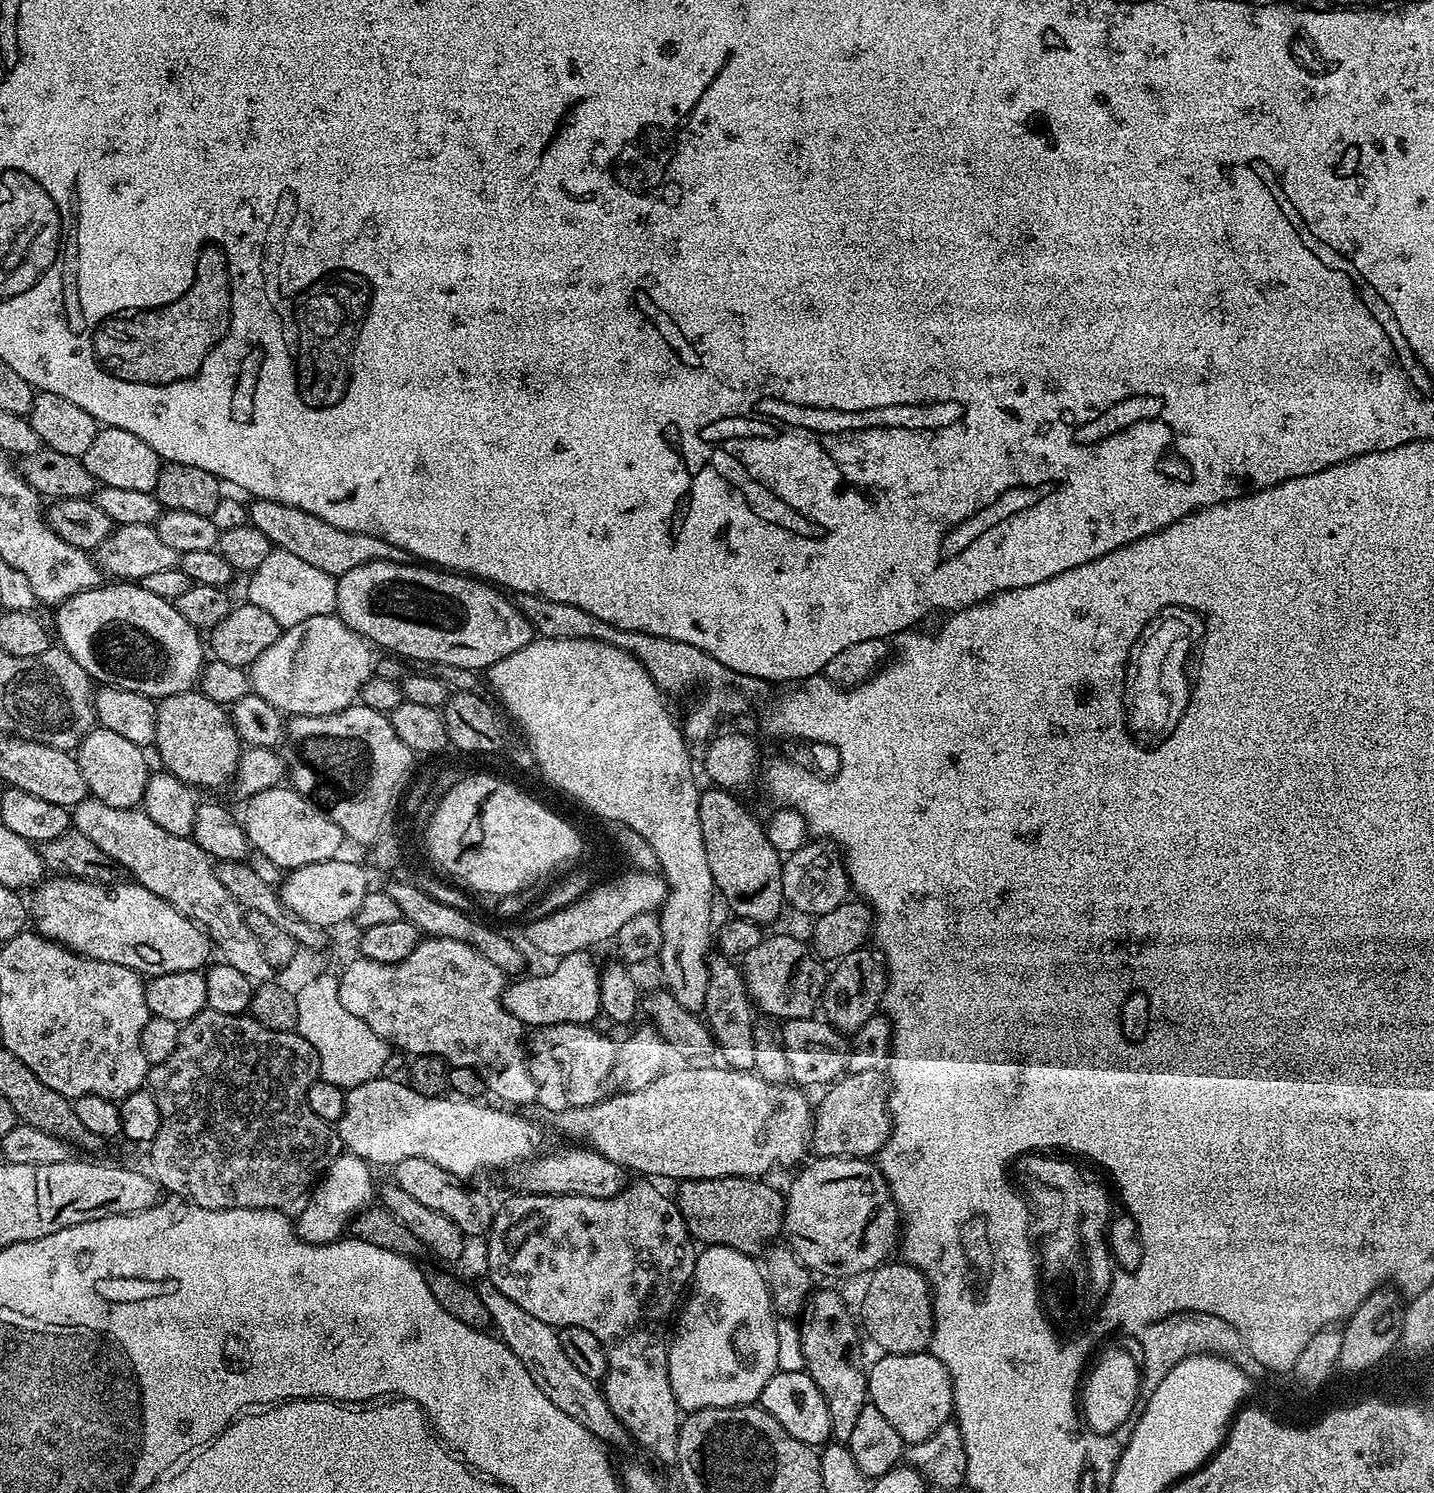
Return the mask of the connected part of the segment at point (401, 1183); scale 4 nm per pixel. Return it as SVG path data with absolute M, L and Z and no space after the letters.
M404 1158L394 1165L394 1182L406 1194L411 1194L422 1206L430 1206L430 1210L438 1210L438 1214L446 1214L450 1222L454 1222L464 1231L465 1237L483 1237L492 1227L494 1203L484 1192L471 1192L461 1177L450 1174L450 1170L442 1170L427 1158Z

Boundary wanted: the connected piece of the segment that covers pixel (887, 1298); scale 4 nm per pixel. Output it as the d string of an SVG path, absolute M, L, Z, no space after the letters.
M885 1262L872 1269L867 1277L864 1297L860 1300L858 1320L862 1332L869 1336L889 1356L923 1352L932 1343L934 1330L934 1310L932 1309L932 1286L924 1273L913 1264Z

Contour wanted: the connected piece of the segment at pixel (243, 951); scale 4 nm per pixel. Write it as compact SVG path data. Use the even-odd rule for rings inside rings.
M91 798L83 800L82 803L71 809L70 824L73 829L90 838L90 841L94 842L94 845L109 857L113 865L120 867L121 864L132 875L129 877L135 883L158 894L158 898L170 902L170 906L174 906L195 924L199 924L208 933L208 939L218 949L219 955L220 952L224 955L221 956L223 963L234 966L234 970L242 970L242 974L246 974L246 978L250 978L253 985L256 986L269 983L273 979L274 965L265 954L259 938L250 930L245 910L241 908L233 894L230 894L230 891L222 886L212 857L204 853L191 838L175 836L170 834L170 830L162 830L162 826L158 826L158 822L154 822L154 818L147 816L139 807L106 806L106 802Z

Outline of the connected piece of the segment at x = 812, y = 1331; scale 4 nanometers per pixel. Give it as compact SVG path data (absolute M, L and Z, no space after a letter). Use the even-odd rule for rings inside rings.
M819 1289L805 1303L800 1325L806 1370L822 1390L826 1406L830 1406L833 1437L837 1441L847 1442L854 1431L854 1422L858 1422L858 1414L862 1414L868 1400L865 1369L860 1369L852 1357L852 1351L856 1348L856 1332L858 1336L857 1317L853 1309L851 1312L844 1305L844 1300L838 1293Z

